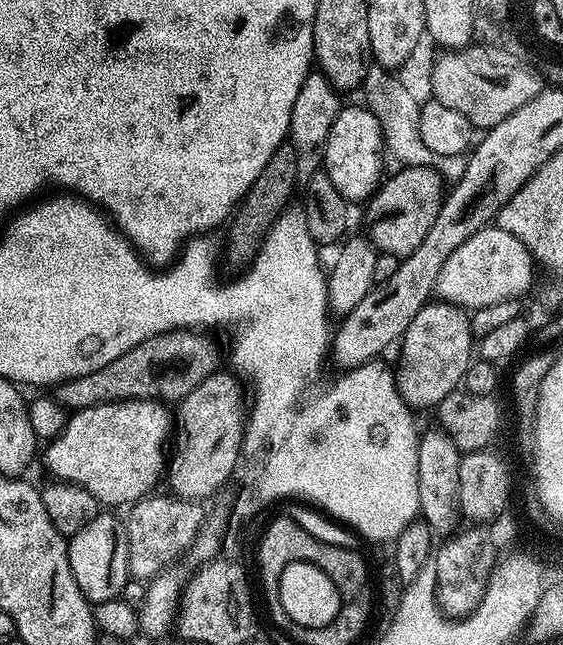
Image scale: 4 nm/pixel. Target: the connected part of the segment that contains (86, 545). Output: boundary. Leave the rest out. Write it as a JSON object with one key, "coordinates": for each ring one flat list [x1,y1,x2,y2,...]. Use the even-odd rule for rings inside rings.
{"coordinates":[[101,511,90,522,78,530,78,534,67,537,68,541,68,557,70,558,70,570,74,570,74,582,78,582,78,590,82,590,82,594,93,605,101,604,107,600,115,600,123,597,124,587,130,579,128,574,128,547,126,546,126,530,124,524,116,516,111,516,111,511]]}

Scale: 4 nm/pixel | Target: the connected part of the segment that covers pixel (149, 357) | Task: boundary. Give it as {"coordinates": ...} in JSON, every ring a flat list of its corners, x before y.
{"coordinates":[[177,330,150,338,134,346,134,350,126,350,122,358,114,358,114,362,102,366,102,370,94,370,94,374,82,374,55,385,54,399,69,413,123,400,184,400,194,386,218,368,215,348,200,336,203,335,194,330]]}

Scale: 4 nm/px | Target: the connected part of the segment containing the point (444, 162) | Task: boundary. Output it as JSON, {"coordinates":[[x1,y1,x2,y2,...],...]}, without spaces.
{"coordinates":[[369,67,362,88,363,91,372,92,373,100,370,101,370,104,373,109,388,108,382,112,382,124,386,129,386,148,389,153,393,152,401,160,399,162,401,165,422,166,428,164,441,174,449,174,448,172,456,174,463,169,464,156,439,156,434,154,434,150,426,150,426,146,422,142,422,134,418,130,418,103,410,98,396,74,387,68]]}

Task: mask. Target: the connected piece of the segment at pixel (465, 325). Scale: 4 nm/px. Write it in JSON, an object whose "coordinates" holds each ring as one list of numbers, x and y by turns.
{"coordinates":[[433,299,414,314,414,322,406,326,399,348,400,368,395,369,395,374,400,397,413,410,435,409,446,394,457,391,463,385,466,370,473,362,472,317,458,304]]}

